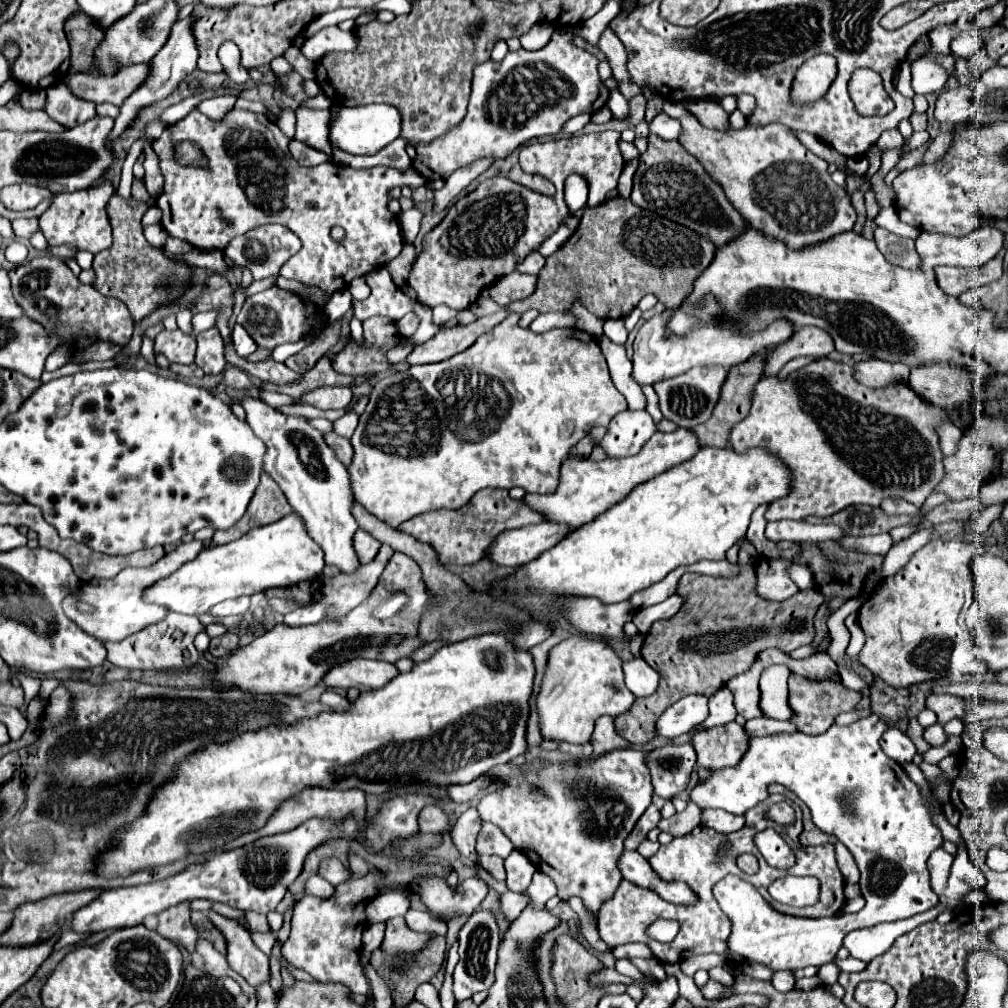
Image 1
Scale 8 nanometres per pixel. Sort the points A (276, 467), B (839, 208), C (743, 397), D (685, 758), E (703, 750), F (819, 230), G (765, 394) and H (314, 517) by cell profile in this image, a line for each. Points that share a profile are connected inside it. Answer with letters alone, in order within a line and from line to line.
A H
B F
C
D
E
G

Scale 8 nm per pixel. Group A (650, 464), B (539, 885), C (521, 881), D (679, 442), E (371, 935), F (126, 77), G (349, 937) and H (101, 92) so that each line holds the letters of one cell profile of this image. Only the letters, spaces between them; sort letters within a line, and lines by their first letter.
A D
B
C
E
F H
G

